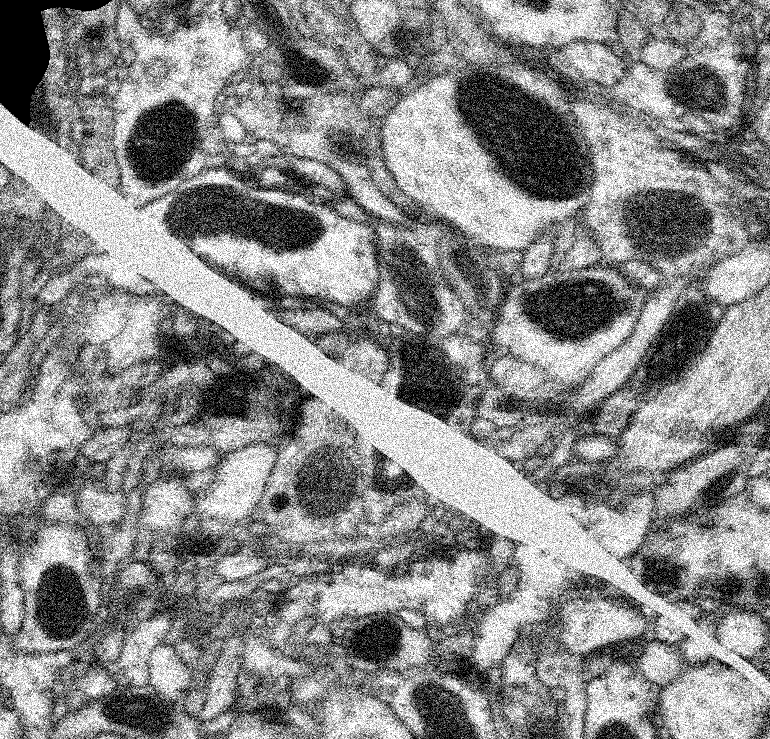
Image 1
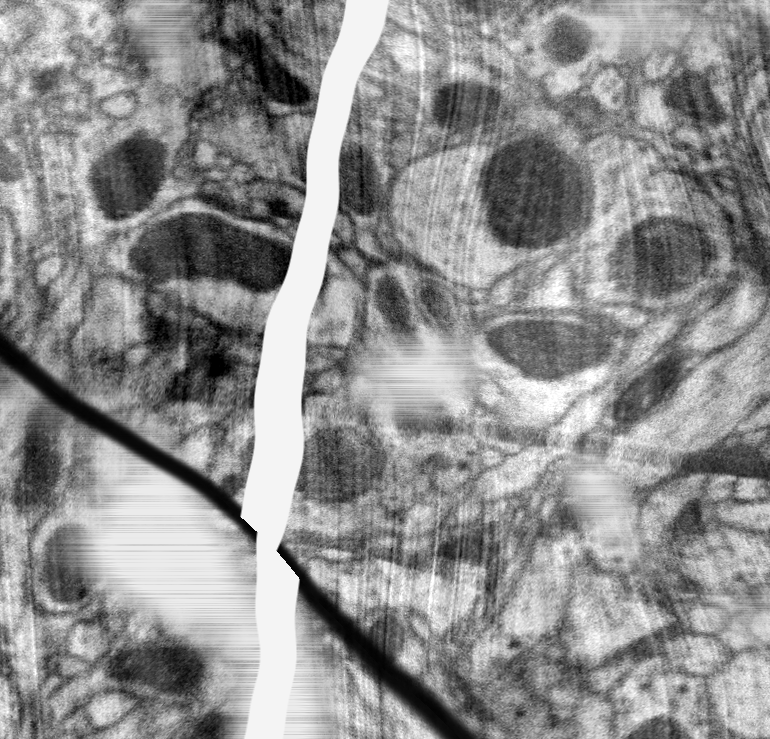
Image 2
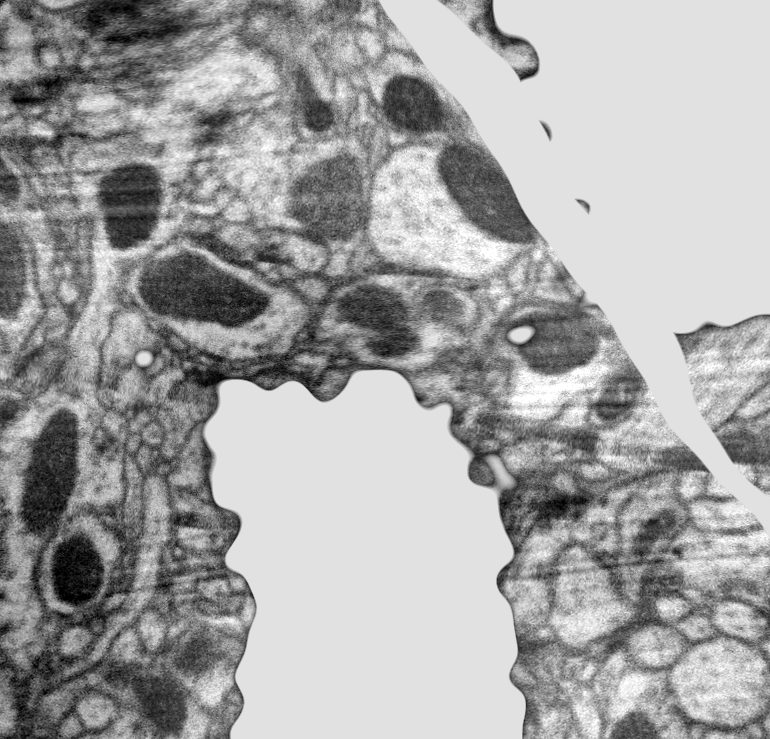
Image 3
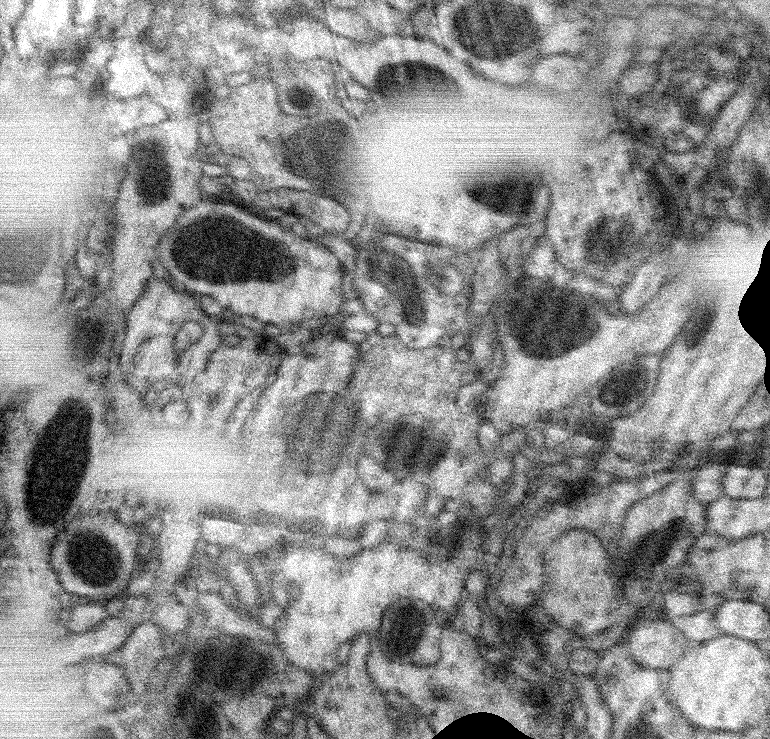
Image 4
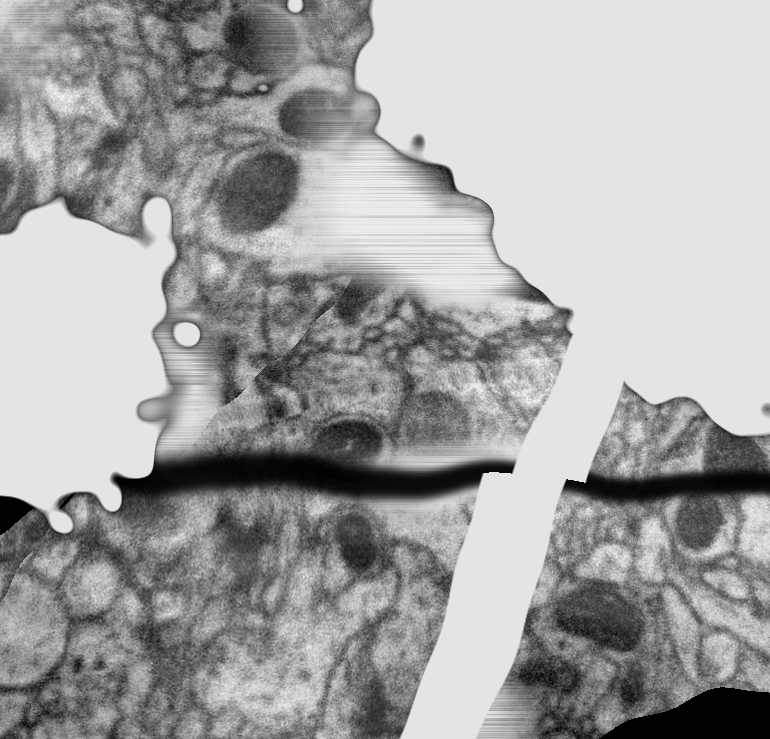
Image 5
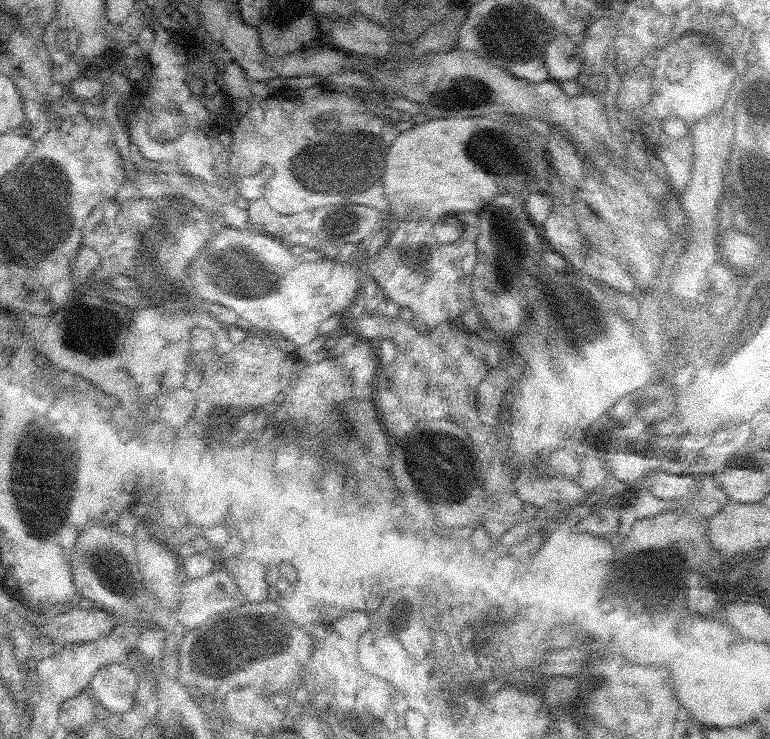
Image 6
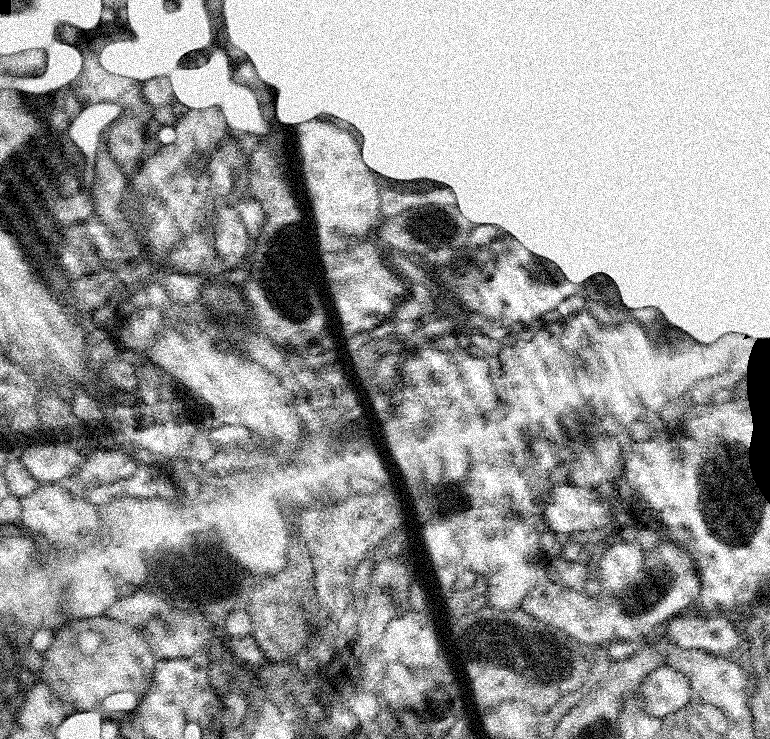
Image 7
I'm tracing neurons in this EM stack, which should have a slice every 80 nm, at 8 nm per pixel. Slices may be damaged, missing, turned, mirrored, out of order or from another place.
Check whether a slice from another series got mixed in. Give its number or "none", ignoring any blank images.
none

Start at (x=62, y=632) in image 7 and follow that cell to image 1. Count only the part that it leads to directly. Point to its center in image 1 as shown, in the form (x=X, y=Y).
(x=710, y=709)

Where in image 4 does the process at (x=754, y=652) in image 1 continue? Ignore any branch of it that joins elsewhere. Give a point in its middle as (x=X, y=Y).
(x=744, y=620)

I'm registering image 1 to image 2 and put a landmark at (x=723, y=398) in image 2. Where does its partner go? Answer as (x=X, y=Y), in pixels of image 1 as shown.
(x=754, y=353)

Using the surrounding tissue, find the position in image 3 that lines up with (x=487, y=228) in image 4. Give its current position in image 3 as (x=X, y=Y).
(x=493, y=252)

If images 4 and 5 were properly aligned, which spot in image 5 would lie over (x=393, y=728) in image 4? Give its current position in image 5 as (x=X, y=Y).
(x=375, y=661)

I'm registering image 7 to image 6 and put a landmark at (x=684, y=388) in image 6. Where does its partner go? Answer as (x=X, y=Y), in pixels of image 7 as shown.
(x=104, y=353)

